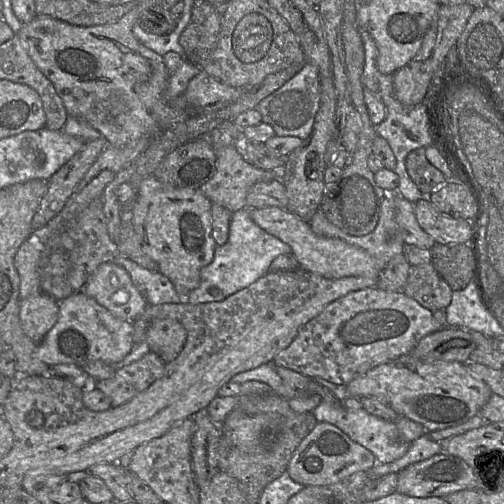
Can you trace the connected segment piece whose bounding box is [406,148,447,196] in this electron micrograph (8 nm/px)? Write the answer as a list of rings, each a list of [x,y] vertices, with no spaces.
[[[419,148],[410,152],[406,158],[406,170],[411,180],[424,196],[428,196],[435,189],[447,182],[447,179],[435,168],[425,156],[426,148]]]

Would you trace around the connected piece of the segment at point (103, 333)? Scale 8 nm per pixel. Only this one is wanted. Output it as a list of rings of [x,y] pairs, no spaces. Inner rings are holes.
[[[83,291],[59,300],[58,306],[57,322],[44,339],[37,343],[36,357],[40,361],[49,366],[74,364],[81,368],[95,361],[118,364],[133,349],[135,344],[133,323],[116,318]]]

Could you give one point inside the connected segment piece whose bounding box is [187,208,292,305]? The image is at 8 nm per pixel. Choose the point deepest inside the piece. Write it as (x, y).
(247, 255)

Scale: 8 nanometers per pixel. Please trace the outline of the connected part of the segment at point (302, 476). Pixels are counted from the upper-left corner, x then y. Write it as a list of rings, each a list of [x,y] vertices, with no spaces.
[[[317,422],[314,428],[302,439],[289,461],[287,472],[291,479],[303,486],[328,486],[342,481],[358,471],[370,470],[376,463],[374,454],[353,441],[346,433],[328,422]]]

